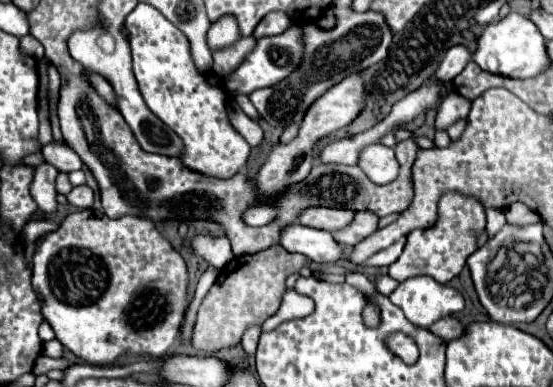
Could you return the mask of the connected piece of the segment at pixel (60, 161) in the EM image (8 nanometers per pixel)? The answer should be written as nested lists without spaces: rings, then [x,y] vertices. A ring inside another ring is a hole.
[[[51,142],[43,148],[43,156],[49,164],[55,164],[55,168],[59,168],[59,172],[73,172],[73,170],[83,168],[79,156],[75,152],[71,152],[71,148],[67,148],[67,144]]]

